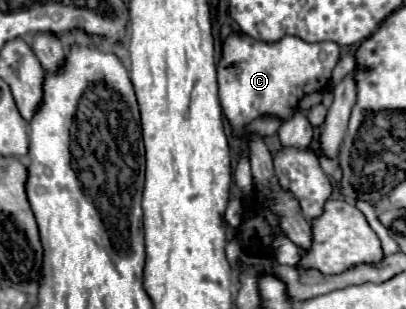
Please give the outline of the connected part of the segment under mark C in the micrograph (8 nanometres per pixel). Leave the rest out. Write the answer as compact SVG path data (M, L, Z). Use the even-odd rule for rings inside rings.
M244 34L228 36L222 48L222 58L216 66L224 116L234 128L246 126L258 118L258 114L282 114L282 120L290 118L290 112L298 110L302 96L320 92L328 86L338 56L340 46L336 42L310 44L298 36L286 36L268 44Z

